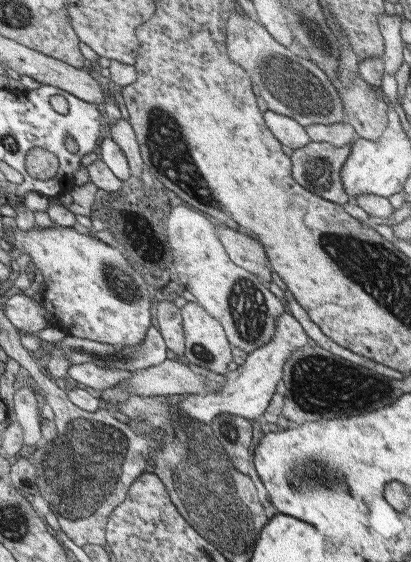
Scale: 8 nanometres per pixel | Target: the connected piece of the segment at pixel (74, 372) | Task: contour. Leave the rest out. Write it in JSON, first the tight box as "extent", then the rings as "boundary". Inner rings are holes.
{"extent":[69,362,132,394],"boundary":[[[92,362],[73,364],[69,368],[69,377],[81,383],[88,390],[96,390],[99,394],[106,388],[113,388],[118,383],[129,379],[132,372],[128,370],[100,367]]]}

